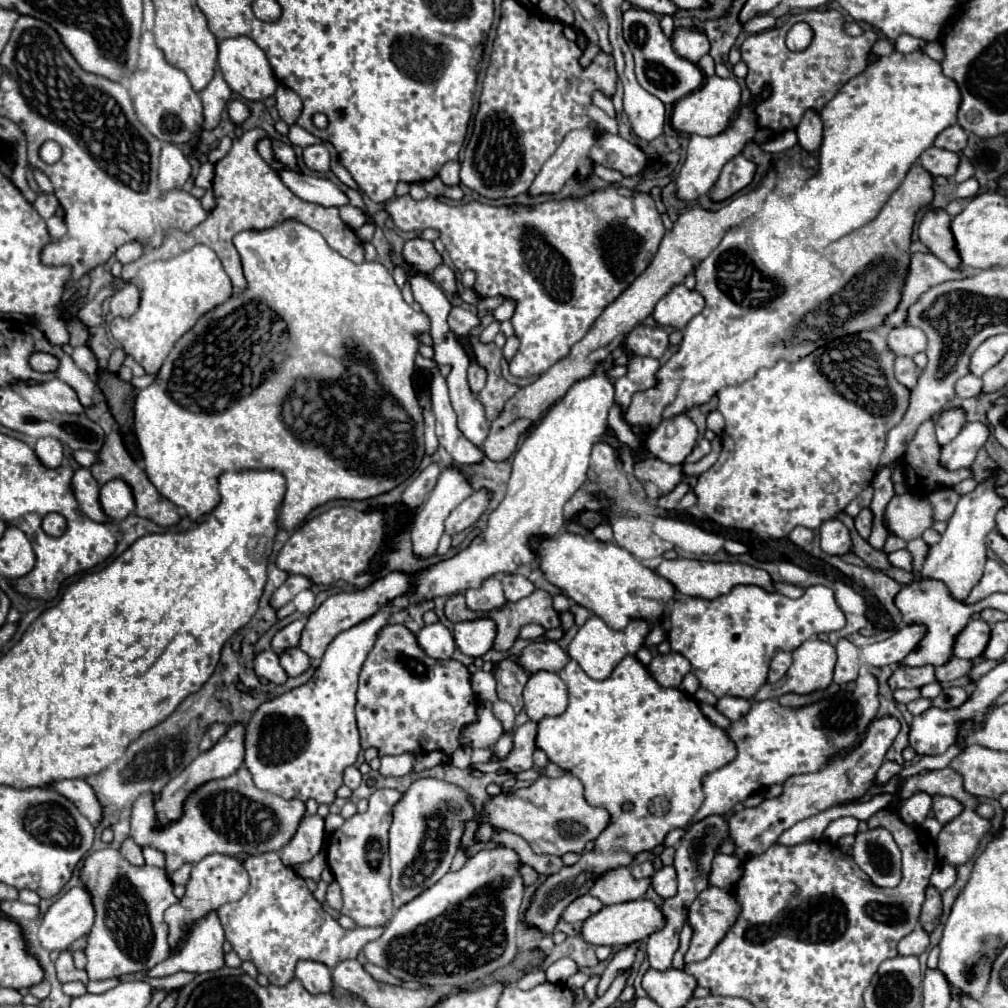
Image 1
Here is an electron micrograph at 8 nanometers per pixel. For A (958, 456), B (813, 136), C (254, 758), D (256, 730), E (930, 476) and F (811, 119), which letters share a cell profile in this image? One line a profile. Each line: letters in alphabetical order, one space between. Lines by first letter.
A
B F
C D
E

